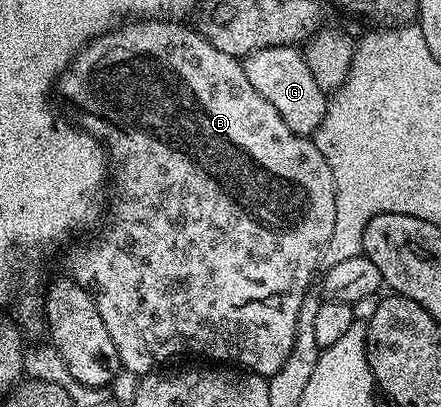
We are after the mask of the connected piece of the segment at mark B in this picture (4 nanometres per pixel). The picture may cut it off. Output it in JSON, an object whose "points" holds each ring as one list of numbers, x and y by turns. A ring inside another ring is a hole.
{"points":[[139,17,134,21,124,22,122,25,114,29,107,30,97,39,92,39,78,55,75,56,70,68,59,76,57,84,58,94,63,94,69,102,75,107,80,107,83,111,88,111,91,115,96,115,99,119,104,119,111,126,111,136,105,139,105,150,109,156,110,162,113,164,113,183,115,179,115,196,111,199,111,211,115,214,115,220,108,225,103,231,103,236,96,241,92,247,83,247,80,251,75,251,67,259,67,267,70,278,76,283,82,285,93,297,93,301,97,305,97,313,101,313,101,321,105,321,105,329,109,329,109,337,113,337,113,345,117,345,117,357,119,358,119,366,124,372,132,371,135,377,142,377,158,368,166,359,171,359,174,355,204,355,207,361,223,361,219,359,228,359,228,364,238,365,240,368,246,369,250,374,261,375,264,377,272,377,287,363,287,358,291,355,291,350,295,347,295,330,299,327,299,311,304,310,303,298,312,290,311,278,314,277,315,271,320,270,319,258,325,249,325,241,329,241,329,233,333,233,333,217,335,216,335,186,333,185,333,173,329,169,329,165,325,161,325,157,316,149,314,142,306,135,298,135,293,133,293,129,289,129,289,125,285,125,285,121,281,117,281,113,277,113,277,109,273,109,273,105,269,105,269,101,265,101,265,97,261,97,261,93,257,93,257,89,253,89,253,85,249,85,249,77,245,77,245,69,242,62,236,56,229,53,221,53,221,49,217,49,210,41,203,38,198,30,190,31,187,27,181,27,177,21,168,21,163,17]]}

